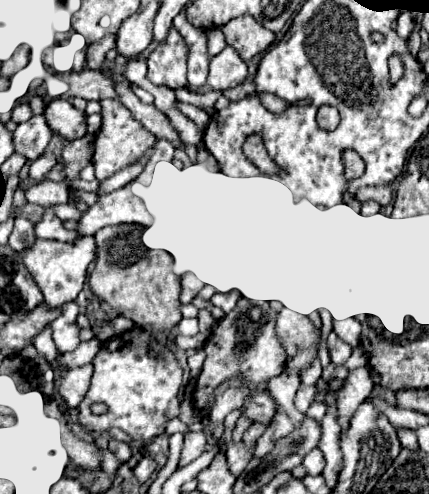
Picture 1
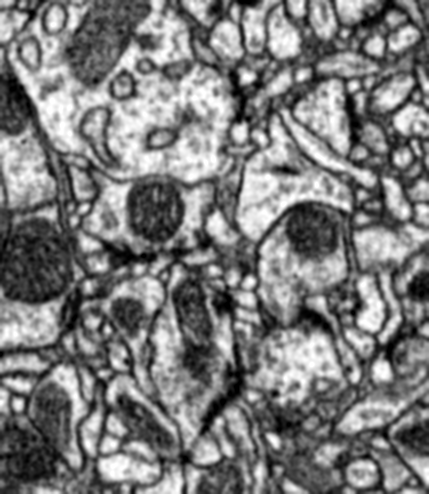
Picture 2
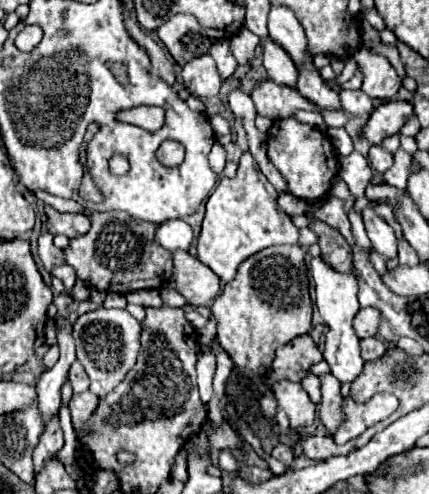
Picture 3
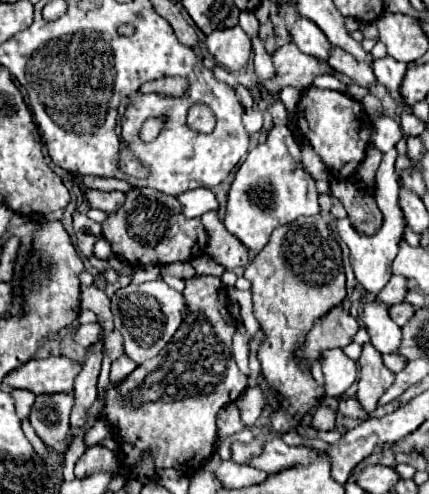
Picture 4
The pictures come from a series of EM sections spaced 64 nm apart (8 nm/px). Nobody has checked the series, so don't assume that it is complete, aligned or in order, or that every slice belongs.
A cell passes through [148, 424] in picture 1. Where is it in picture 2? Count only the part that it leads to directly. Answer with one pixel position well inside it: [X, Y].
[289, 360]

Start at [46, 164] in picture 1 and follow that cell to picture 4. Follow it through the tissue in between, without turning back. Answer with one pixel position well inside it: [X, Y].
[415, 213]

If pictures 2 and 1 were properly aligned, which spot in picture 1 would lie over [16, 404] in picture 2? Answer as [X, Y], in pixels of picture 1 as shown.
[411, 447]

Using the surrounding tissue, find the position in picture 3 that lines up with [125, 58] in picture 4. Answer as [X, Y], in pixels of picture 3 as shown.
[98, 86]

